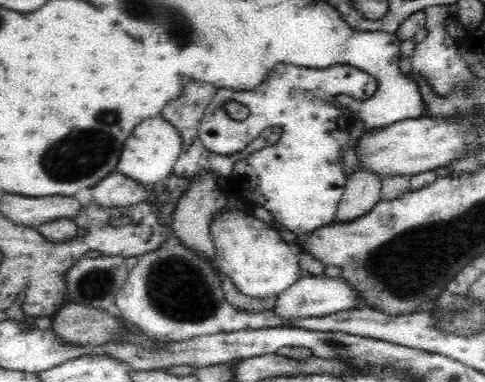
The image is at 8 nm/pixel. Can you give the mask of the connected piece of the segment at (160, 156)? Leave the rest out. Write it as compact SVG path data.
M164 117L142 122L125 141L115 170L145 186L165 181L173 174L172 170L182 151L182 144L180 133Z

